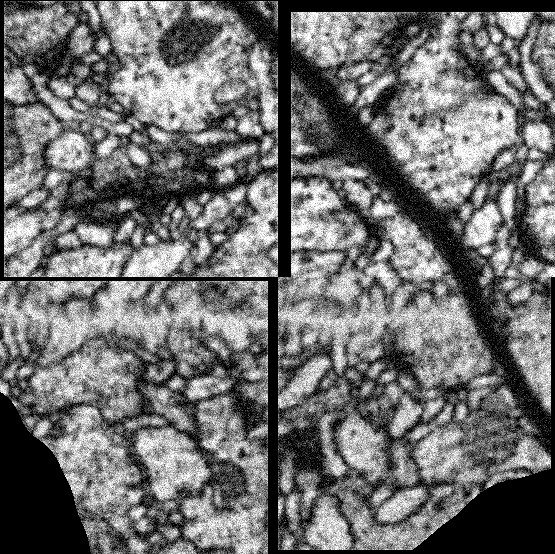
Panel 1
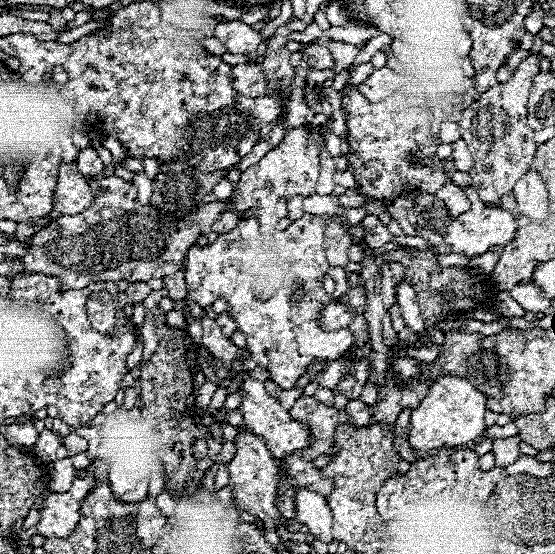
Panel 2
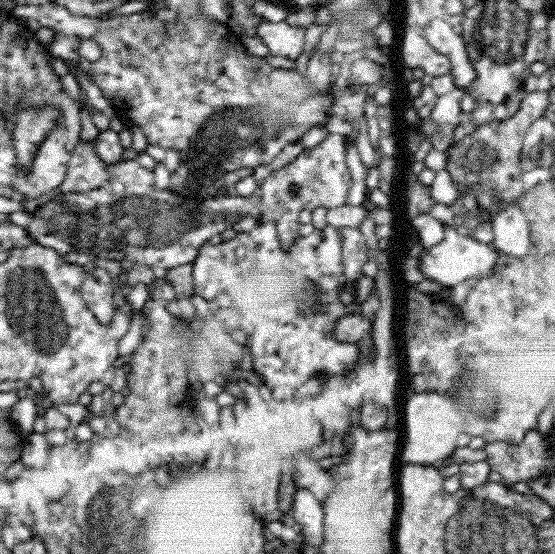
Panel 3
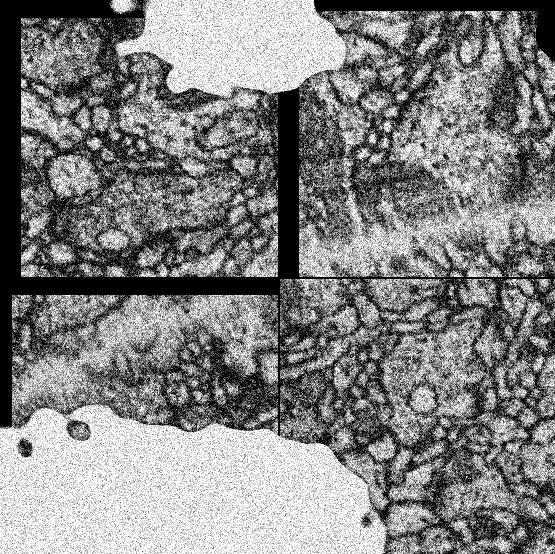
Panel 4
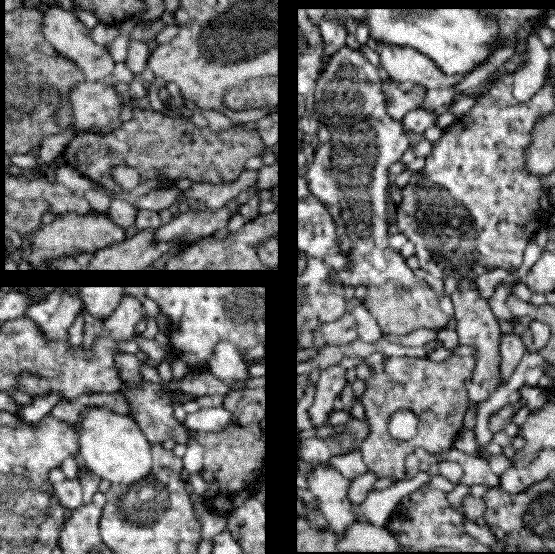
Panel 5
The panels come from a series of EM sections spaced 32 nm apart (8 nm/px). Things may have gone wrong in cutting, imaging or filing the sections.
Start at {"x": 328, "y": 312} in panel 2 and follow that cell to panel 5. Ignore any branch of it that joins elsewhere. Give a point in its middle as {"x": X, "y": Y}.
{"x": 227, "y": 365}

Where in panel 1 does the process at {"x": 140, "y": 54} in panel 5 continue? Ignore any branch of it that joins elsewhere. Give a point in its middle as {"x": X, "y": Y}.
{"x": 88, "y": 91}

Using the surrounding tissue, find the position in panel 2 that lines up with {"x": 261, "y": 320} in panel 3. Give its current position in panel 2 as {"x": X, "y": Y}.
{"x": 257, "y": 318}

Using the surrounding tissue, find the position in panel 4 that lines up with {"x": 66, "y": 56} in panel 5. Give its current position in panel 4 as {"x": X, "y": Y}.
{"x": 32, "y": 135}

